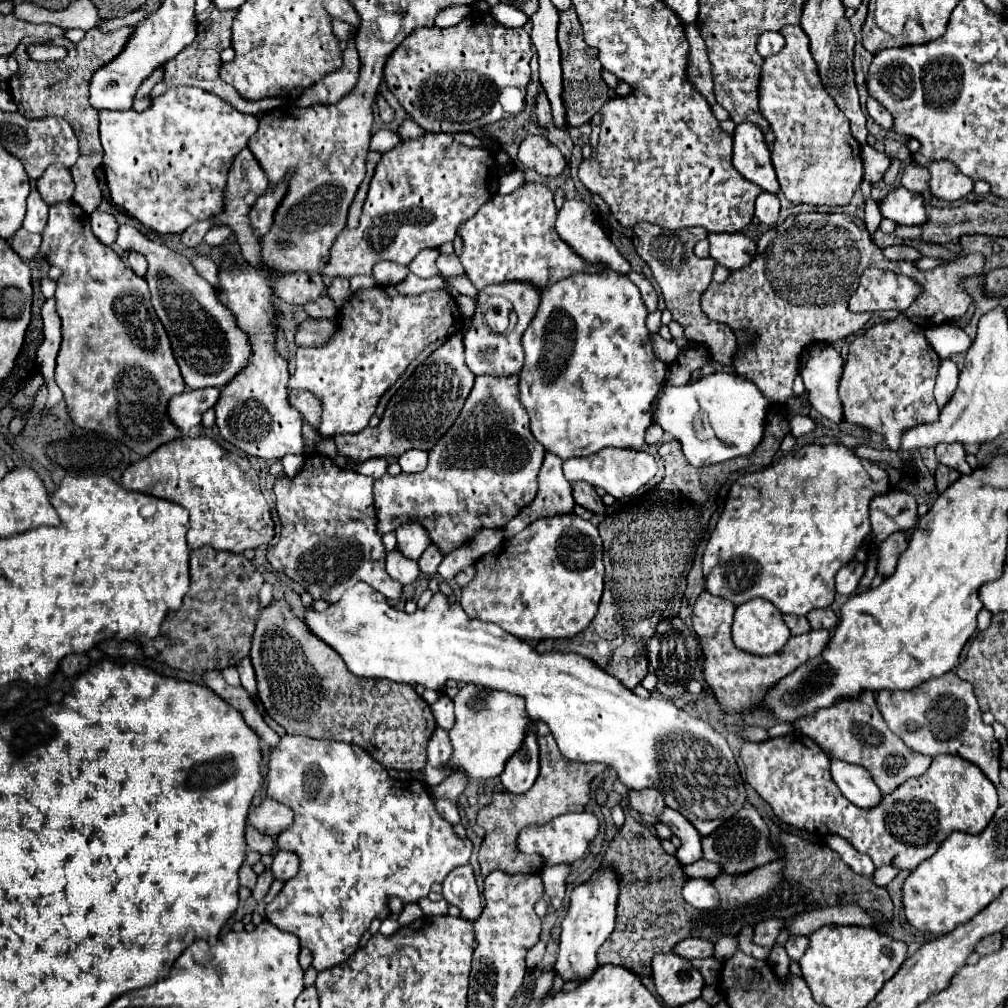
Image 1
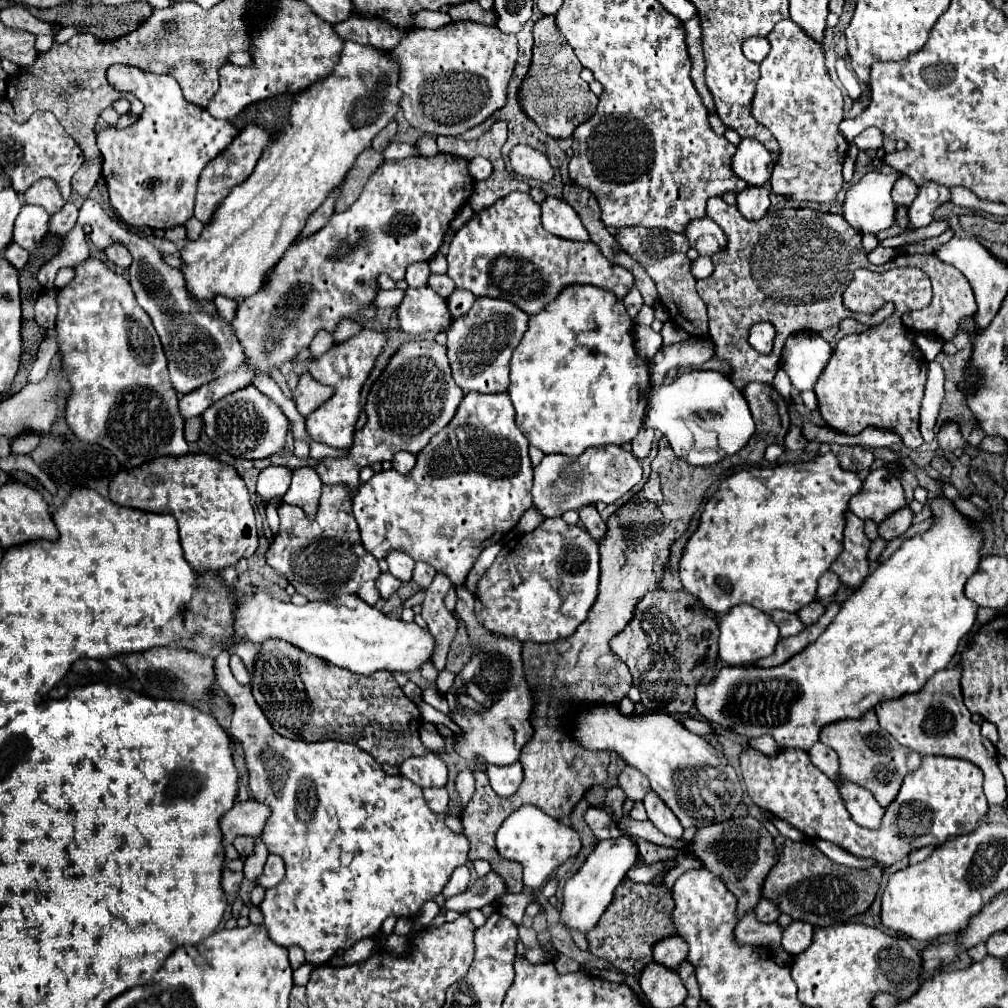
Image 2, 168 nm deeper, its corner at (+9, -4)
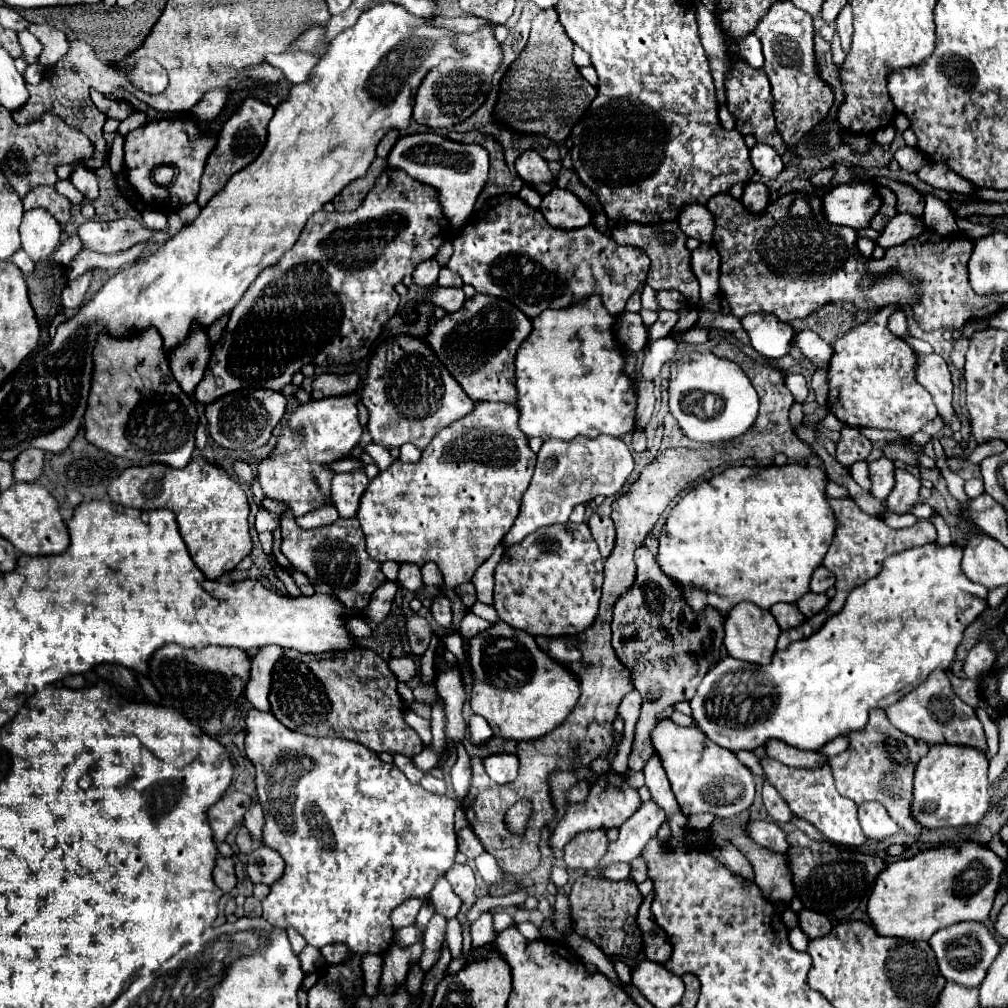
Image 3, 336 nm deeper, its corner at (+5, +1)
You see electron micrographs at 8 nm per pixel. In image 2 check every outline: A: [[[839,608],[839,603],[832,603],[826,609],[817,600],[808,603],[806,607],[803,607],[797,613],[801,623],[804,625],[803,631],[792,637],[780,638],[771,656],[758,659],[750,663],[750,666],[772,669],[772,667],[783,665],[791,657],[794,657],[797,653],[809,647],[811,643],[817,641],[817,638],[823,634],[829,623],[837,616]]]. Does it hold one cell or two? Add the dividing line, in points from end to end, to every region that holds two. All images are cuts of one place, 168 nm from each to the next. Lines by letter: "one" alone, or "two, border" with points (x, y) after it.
A: two, border (826, 609), (815, 622), (804, 627)

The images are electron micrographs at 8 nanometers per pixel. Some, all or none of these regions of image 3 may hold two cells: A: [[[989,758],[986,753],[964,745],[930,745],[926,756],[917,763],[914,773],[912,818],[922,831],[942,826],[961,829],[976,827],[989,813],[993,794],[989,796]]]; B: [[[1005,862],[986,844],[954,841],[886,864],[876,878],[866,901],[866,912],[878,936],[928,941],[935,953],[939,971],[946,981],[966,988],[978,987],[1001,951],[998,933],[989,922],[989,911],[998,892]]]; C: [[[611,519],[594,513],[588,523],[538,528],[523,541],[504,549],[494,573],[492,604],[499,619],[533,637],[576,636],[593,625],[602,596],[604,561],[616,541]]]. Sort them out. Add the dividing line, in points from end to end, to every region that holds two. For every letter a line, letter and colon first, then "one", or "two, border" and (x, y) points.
A: one
B: two, border (988, 922), (980, 920), (957, 921), (938, 929), (928, 941)
C: two, border (588, 523), (589, 531), (598, 547), (598, 552), (604, 560)

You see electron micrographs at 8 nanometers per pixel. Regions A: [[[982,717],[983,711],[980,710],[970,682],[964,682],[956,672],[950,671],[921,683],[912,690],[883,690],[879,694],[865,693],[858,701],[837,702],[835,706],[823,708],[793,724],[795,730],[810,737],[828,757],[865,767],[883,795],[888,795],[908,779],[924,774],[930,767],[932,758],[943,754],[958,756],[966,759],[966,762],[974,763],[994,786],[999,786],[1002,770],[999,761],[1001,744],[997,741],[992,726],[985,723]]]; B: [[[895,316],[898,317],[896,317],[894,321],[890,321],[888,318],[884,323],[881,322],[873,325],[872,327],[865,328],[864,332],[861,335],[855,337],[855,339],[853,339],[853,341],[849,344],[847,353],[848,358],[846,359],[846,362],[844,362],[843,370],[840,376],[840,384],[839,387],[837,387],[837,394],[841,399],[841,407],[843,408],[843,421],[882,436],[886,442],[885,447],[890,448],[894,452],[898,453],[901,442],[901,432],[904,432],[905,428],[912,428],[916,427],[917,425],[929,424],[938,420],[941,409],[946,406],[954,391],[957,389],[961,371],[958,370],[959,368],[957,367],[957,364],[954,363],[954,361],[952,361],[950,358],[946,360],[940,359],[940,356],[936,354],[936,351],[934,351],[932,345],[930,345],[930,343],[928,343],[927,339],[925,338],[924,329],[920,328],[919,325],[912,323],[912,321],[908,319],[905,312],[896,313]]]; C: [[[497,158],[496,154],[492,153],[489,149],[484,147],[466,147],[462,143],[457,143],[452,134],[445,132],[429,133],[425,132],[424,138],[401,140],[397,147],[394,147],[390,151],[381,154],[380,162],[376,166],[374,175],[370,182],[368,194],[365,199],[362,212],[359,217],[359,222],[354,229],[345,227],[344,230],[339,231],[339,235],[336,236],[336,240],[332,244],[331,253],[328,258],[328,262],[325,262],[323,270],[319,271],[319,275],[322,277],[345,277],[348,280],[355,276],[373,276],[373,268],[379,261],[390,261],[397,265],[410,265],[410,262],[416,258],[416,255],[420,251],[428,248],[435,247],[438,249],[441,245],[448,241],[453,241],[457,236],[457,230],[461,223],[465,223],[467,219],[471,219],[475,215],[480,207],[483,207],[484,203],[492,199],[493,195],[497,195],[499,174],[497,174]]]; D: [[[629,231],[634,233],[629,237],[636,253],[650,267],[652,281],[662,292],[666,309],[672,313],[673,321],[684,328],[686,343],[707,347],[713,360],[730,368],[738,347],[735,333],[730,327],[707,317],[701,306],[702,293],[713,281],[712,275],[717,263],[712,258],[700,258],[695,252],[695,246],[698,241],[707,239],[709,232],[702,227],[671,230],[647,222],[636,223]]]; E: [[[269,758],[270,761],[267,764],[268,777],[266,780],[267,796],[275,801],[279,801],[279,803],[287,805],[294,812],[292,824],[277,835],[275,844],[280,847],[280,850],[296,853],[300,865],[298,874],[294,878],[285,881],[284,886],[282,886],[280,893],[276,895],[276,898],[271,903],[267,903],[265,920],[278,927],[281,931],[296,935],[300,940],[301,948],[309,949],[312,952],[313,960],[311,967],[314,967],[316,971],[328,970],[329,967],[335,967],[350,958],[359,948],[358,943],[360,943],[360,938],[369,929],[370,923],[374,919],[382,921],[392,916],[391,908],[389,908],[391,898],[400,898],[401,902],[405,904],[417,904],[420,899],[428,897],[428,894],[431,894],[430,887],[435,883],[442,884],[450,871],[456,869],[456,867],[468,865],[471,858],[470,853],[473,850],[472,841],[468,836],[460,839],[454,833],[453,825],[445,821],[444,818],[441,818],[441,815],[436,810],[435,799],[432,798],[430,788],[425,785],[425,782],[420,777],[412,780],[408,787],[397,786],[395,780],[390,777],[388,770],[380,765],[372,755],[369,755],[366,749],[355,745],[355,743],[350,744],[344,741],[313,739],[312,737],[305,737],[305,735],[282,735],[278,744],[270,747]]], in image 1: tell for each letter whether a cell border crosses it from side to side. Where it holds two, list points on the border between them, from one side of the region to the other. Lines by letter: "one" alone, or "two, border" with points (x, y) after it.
A: two, border (875, 694), (874, 697), (878, 710), (887, 726), (907, 746), (931, 758)
B: two, border (941, 360), (938, 365), (932, 392), (936, 406), (940, 410)
C: one
D: one
E: one

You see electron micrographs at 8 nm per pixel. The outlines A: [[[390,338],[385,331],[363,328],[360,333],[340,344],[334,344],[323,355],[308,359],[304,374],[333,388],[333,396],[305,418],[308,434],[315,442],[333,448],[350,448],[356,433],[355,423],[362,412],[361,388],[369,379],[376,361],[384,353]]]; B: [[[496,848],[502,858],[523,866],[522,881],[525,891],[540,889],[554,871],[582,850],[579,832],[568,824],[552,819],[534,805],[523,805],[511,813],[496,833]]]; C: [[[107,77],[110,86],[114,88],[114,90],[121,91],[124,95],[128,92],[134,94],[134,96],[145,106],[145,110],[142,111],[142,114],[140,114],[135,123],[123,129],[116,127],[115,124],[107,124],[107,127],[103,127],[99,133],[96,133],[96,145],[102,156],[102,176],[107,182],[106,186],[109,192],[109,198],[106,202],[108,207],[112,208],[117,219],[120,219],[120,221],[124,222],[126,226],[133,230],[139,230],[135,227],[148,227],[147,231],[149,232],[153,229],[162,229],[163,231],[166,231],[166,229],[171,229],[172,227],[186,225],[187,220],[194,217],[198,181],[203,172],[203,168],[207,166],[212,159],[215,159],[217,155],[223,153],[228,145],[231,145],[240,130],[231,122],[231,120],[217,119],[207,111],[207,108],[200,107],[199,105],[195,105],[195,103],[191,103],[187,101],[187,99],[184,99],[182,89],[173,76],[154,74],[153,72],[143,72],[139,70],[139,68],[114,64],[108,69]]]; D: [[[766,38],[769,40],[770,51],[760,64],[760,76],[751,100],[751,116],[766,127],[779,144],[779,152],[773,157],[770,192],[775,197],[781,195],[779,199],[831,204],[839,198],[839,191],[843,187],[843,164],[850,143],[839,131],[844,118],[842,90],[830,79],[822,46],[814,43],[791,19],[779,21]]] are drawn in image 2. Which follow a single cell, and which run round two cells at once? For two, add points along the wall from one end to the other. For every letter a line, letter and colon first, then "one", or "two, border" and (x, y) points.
A: one
B: one
C: one
D: one

